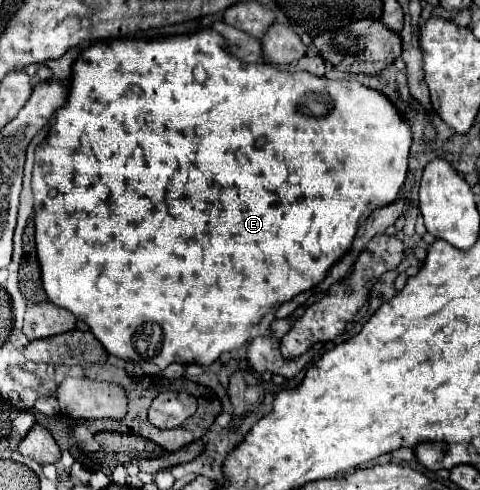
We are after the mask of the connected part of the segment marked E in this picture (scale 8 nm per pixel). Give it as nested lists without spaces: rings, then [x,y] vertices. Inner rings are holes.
[[[200,31],[196,35],[178,35],[178,37],[166,37],[166,39],[126,39],[126,41],[112,41],[112,43],[98,43],[92,45],[88,49],[84,49],[76,63],[72,65],[72,81],[70,81],[70,97],[68,103],[56,113],[54,125],[48,131],[48,137],[36,147],[36,163],[34,163],[34,173],[32,173],[32,193],[34,193],[34,223],[36,223],[36,251],[38,251],[38,263],[42,269],[42,285],[44,291],[48,295],[48,299],[62,307],[68,309],[72,315],[76,315],[76,319],[84,321],[90,331],[94,333],[94,337],[104,345],[104,349],[110,355],[116,355],[118,359],[124,361],[154,361],[160,369],[166,369],[172,363],[198,363],[198,365],[210,365],[214,363],[220,353],[224,351],[234,351],[238,347],[242,347],[246,341],[256,339],[258,337],[258,323],[264,317],[272,317],[272,313],[284,303],[290,301],[292,297],[296,297],[302,291],[308,291],[312,287],[316,287],[328,273],[328,267],[340,259],[352,245],[352,239],[358,231],[360,221],[364,221],[374,209],[386,207],[388,203],[392,203],[398,197],[398,191],[406,179],[406,171],[408,171],[408,155],[410,155],[410,145],[412,145],[412,137],[410,137],[410,123],[406,123],[396,107],[378,91],[368,89],[364,85],[360,85],[358,81],[328,81],[324,77],[316,77],[310,73],[286,73],[286,71],[278,71],[272,65],[248,65],[242,59],[238,59],[236,55],[232,55],[226,49],[226,43],[222,41],[222,35],[216,31]],[[264,137],[264,145],[256,147],[256,141]]]

